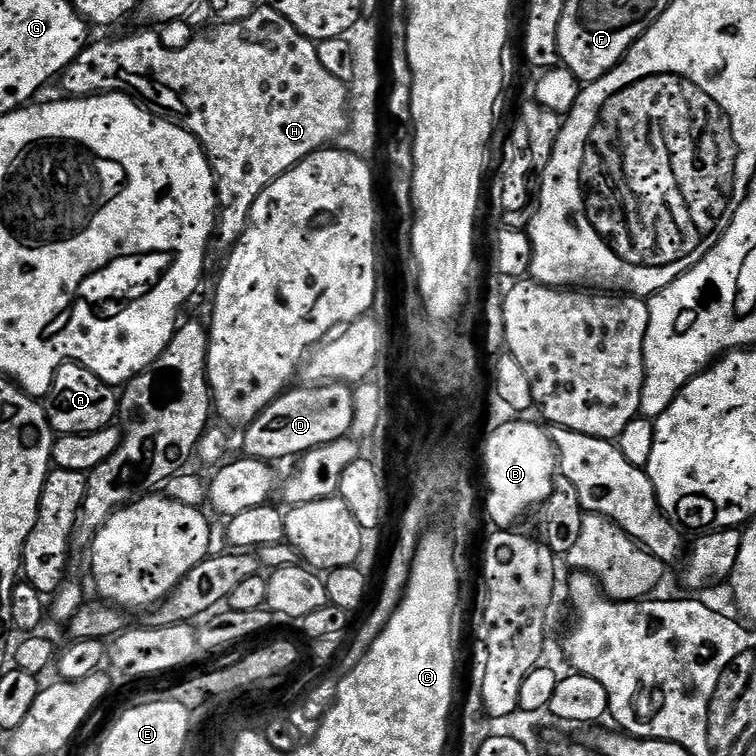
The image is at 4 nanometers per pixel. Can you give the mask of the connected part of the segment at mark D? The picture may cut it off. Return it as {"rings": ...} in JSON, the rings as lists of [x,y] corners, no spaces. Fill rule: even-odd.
{"rings":[[[349,385],[299,387],[285,390],[275,402],[266,406],[266,410],[262,410],[255,422],[243,429],[245,457],[269,462],[288,460],[291,456],[299,458],[318,446],[343,440],[351,433],[356,396]]]}

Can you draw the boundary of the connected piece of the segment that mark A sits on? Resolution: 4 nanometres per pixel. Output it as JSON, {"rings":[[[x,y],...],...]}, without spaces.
{"rings":[[[69,362],[54,374],[54,382],[44,404],[44,413],[48,415],[53,433],[62,436],[102,430],[117,419],[118,392],[113,385],[102,382],[102,378],[94,375],[89,368]]]}

